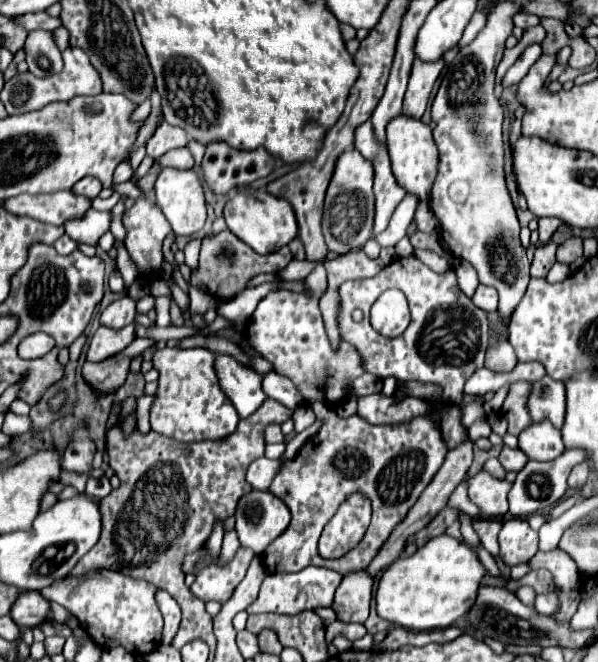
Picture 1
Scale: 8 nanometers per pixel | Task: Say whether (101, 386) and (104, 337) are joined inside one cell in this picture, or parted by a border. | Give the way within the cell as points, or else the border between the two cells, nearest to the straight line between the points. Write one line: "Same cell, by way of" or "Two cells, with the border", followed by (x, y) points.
Two cells, with the border (87, 361), (101, 362), (101, 360), (106, 360), (109, 356), (114, 356), (128, 348), (136, 337)

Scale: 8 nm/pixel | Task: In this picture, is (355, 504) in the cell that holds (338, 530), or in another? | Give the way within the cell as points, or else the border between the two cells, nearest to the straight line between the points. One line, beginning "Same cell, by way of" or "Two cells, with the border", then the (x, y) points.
Same cell, by way of (337, 527)

